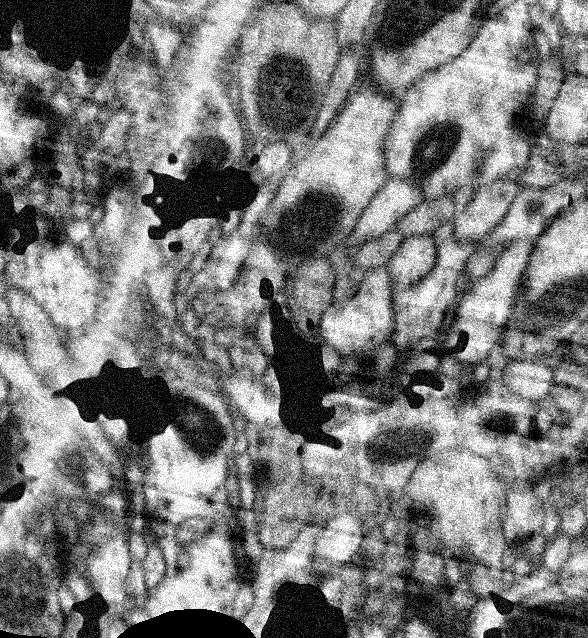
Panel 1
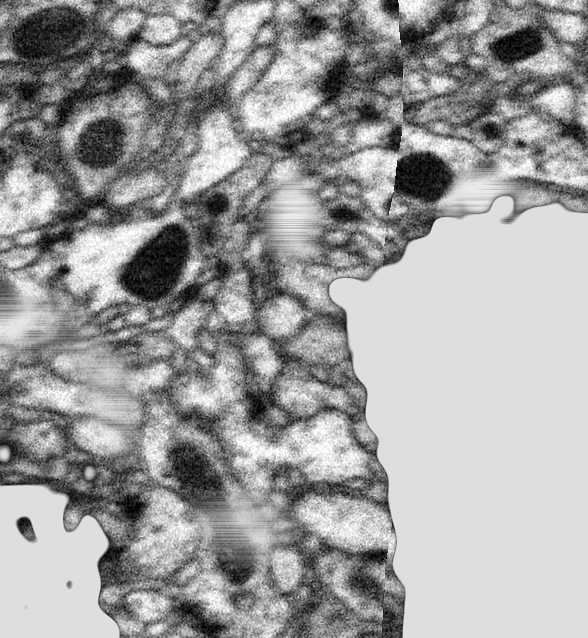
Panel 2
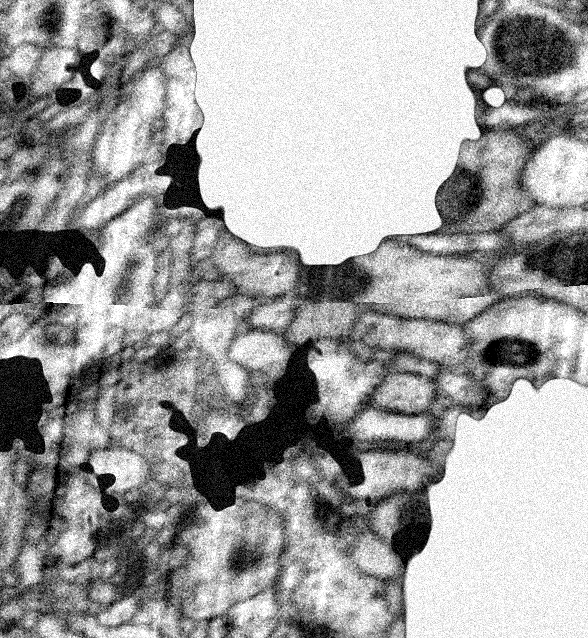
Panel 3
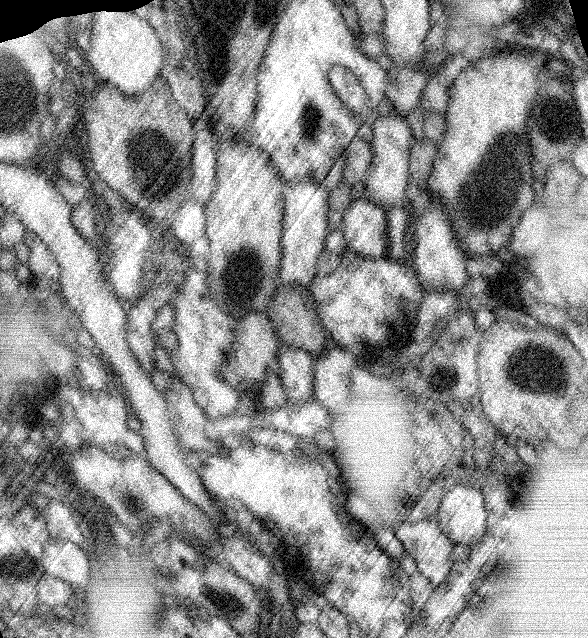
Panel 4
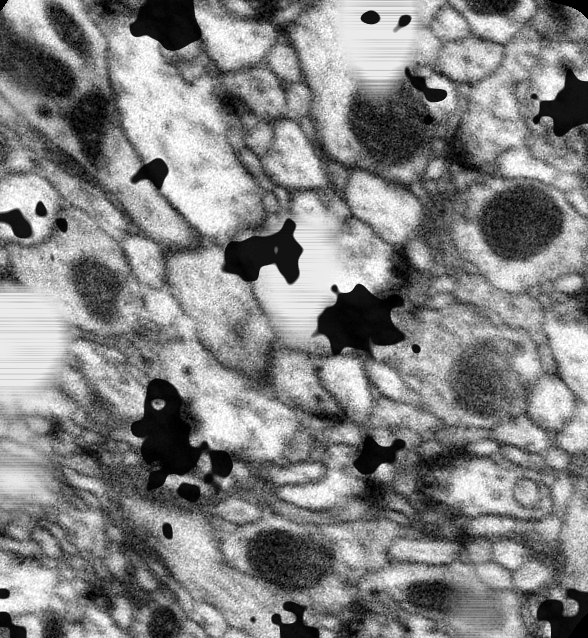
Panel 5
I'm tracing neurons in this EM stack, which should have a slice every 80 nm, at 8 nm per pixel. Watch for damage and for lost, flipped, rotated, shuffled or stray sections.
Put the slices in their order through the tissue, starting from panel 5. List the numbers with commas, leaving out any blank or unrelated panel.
5, 4, 3, 1, 2

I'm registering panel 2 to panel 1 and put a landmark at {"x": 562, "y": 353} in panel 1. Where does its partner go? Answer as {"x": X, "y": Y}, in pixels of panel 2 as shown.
{"x": 318, "y": 600}

